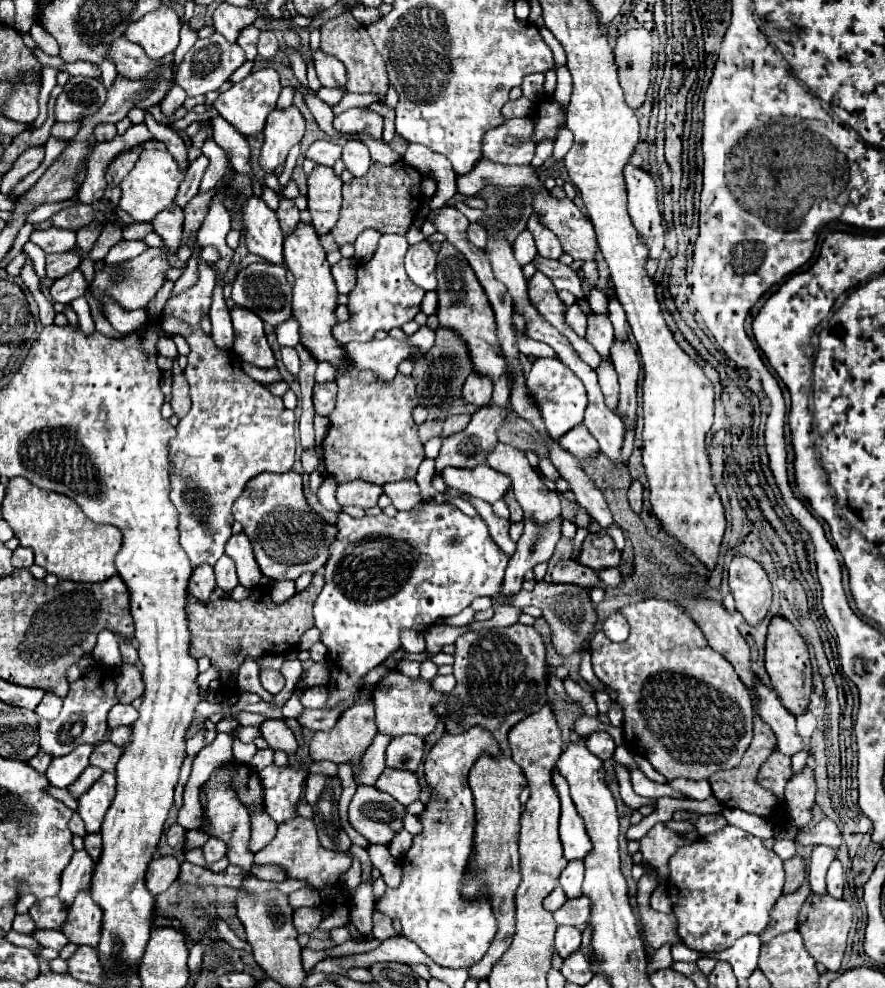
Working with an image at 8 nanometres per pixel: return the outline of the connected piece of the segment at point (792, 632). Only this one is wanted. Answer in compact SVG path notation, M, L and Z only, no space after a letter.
M774 616L768 626L766 672L770 674L774 690L780 698L780 702L788 708L788 712L802 714L810 702L810 692L812 692L812 666L810 666L808 646L804 642L804 638L798 634L798 630L792 626L792 622L788 622L786 618L780 618L780 616Z

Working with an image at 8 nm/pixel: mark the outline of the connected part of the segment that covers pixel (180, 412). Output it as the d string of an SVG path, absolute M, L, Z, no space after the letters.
M180 374L180 376L174 376L172 378L172 400L170 400L172 408L174 408L174 414L178 418L186 416L188 408L190 408L190 396L188 396L188 382L186 378Z

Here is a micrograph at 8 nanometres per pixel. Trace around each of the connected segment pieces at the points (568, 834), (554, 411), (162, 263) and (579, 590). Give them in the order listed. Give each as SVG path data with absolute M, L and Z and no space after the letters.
M554 768L554 772L552 772L552 784L554 784L558 798L560 798L560 804L562 804L560 840L564 846L564 856L568 860L572 860L572 858L584 860L586 852L590 852L590 840L588 840L588 834L584 830L582 818L574 810L574 804L572 804L570 792L568 792L568 782L564 780L564 776L560 774L558 768Z
M538 358L532 364L532 370L526 378L526 388L532 404L538 408L540 418L544 422L544 428L550 438L560 438L568 428L574 428L576 424L582 422L584 418L584 408L586 408L586 390L580 378L564 366L558 358Z
M148 248L144 254L124 262L124 268L132 272L132 280L128 280L128 284L108 284L108 272L112 272L112 268L114 266L106 266L94 276L92 290L96 300L100 302L102 294L110 294L122 304L122 308L136 310L146 308L146 304L162 288L172 264L164 256L152 256L152 248Z
M538 582L536 588L532 592L524 592L520 590L516 594L516 600L512 600L512 604L516 608L522 608L522 606L538 606L544 614L544 620L548 622L550 630L552 630L552 644L554 644L554 650L568 658L572 656L582 644L584 640L592 634L594 630L594 624L596 624L596 608L590 600L590 592L592 588L582 588L582 586L576 586L576 584L554 584L554 582Z

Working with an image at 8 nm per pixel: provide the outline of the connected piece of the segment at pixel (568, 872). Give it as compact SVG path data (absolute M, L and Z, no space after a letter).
M580 860L568 862L568 866L560 874L560 886L564 888L568 898L574 898L574 896L582 894L582 890L580 890L582 878L584 878L584 864Z

